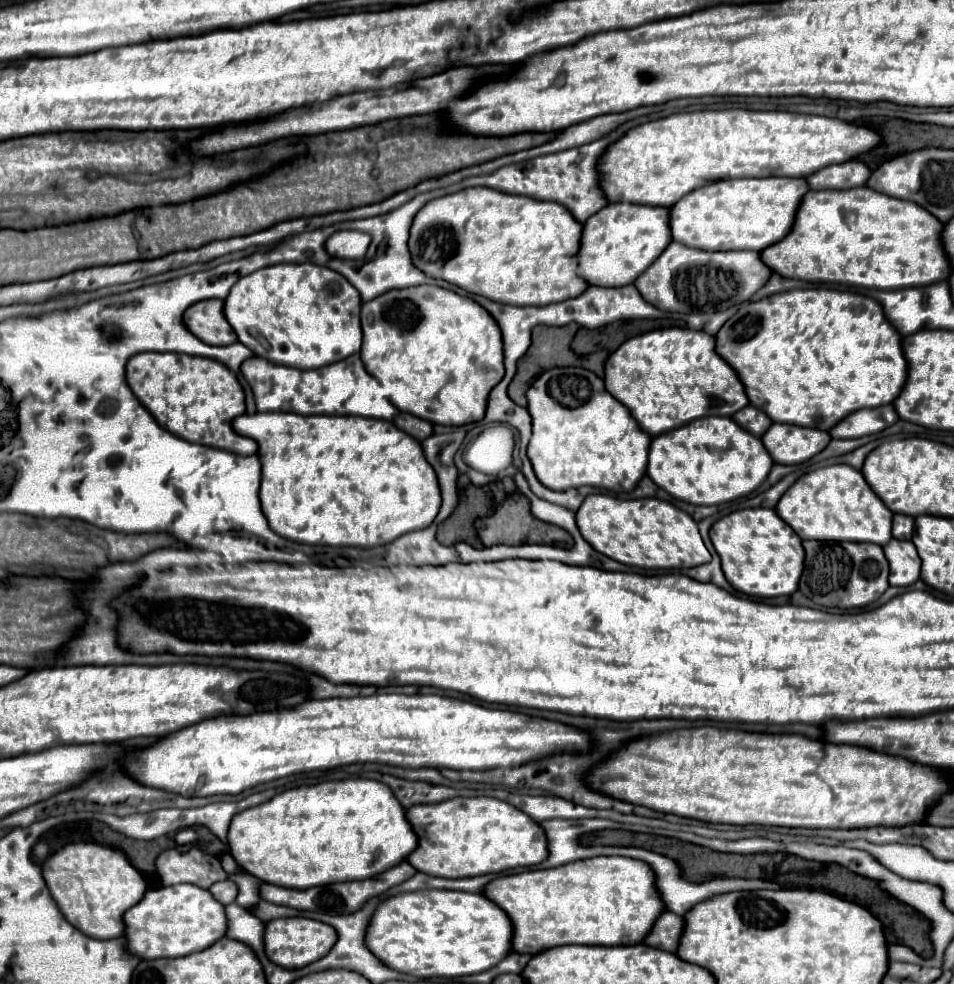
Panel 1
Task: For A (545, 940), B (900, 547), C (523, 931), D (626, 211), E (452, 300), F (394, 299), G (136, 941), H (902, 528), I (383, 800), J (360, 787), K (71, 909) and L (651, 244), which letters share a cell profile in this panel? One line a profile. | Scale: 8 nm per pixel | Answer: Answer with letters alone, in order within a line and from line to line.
A C
B
D L
E F
G
H
I J
K

